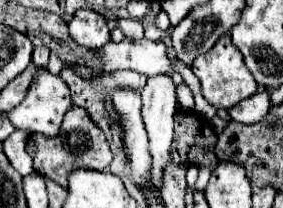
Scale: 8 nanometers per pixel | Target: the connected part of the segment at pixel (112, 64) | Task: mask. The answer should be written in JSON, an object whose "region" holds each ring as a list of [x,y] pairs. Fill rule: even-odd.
{"region":[[[125,37],[121,43],[109,41],[107,45],[95,51],[95,57],[101,61],[107,73],[117,69],[131,69],[147,77],[167,73],[172,75],[177,86],[184,83],[182,76],[173,71],[171,61],[167,59],[165,53],[165,45],[149,41],[147,37],[139,41]]]}

